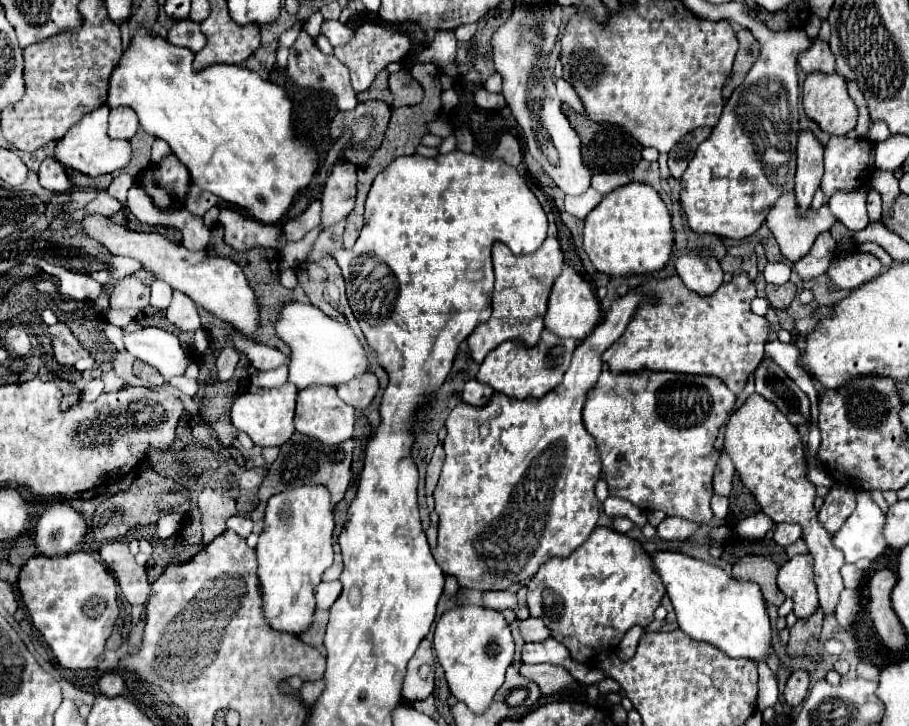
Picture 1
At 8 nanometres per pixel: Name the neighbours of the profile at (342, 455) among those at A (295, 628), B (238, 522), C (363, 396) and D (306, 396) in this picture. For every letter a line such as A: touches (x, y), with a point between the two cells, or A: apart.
A: touches (298, 487)
B: touches (248, 518)
C: apart
D: touches (320, 441)

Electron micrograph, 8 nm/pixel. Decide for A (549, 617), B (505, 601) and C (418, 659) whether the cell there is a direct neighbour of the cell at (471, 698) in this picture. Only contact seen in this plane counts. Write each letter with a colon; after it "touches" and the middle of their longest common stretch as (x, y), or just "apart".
A: apart
B: touches (491, 608)
C: touches (434, 651)

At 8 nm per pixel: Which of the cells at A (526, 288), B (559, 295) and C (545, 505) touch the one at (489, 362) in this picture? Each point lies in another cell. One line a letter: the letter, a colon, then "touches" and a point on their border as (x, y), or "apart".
A: touches (513, 341)
B: touches (560, 336)
C: touches (549, 390)

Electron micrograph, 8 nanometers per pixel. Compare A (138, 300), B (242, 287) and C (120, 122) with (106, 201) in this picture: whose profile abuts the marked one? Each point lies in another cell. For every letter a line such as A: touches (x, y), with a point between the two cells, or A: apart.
A: apart
B: touches (94, 214)
C: apart

